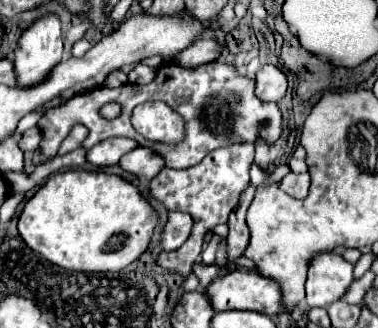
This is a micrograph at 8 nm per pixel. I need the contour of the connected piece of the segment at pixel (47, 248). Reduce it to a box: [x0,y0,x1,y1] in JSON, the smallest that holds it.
[19,169,159,271]

